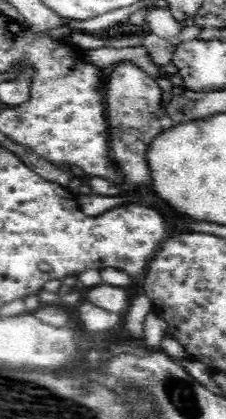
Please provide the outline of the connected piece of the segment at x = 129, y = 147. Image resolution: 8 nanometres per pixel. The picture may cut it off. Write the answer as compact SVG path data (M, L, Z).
M123 60L110 66L105 81L104 95L106 98L106 121L108 121L108 132L110 141L112 142L112 152L114 152L114 160L116 161L116 170L121 173L121 178L127 186L132 188L152 182L152 173L148 170L148 163L144 162L145 153L148 152L148 144L152 142L152 138L164 132L165 129L172 128L176 123L168 116L166 108L160 105L162 100L162 89L147 72L144 72L138 65L129 60Z

